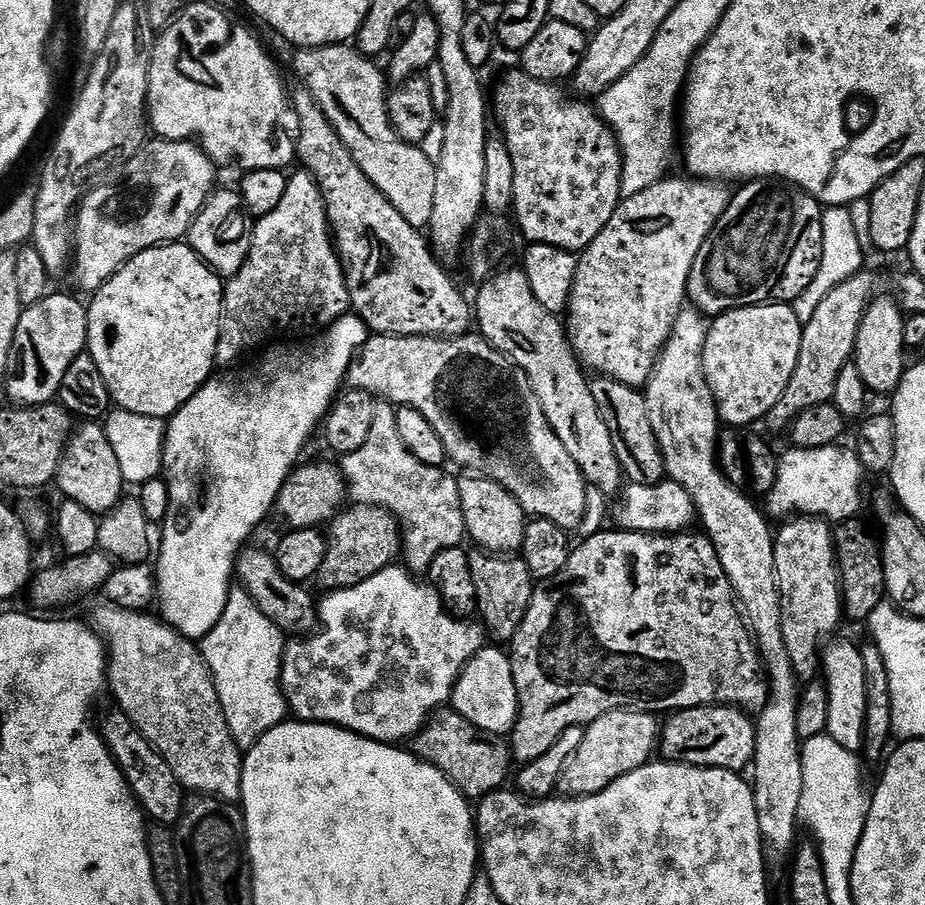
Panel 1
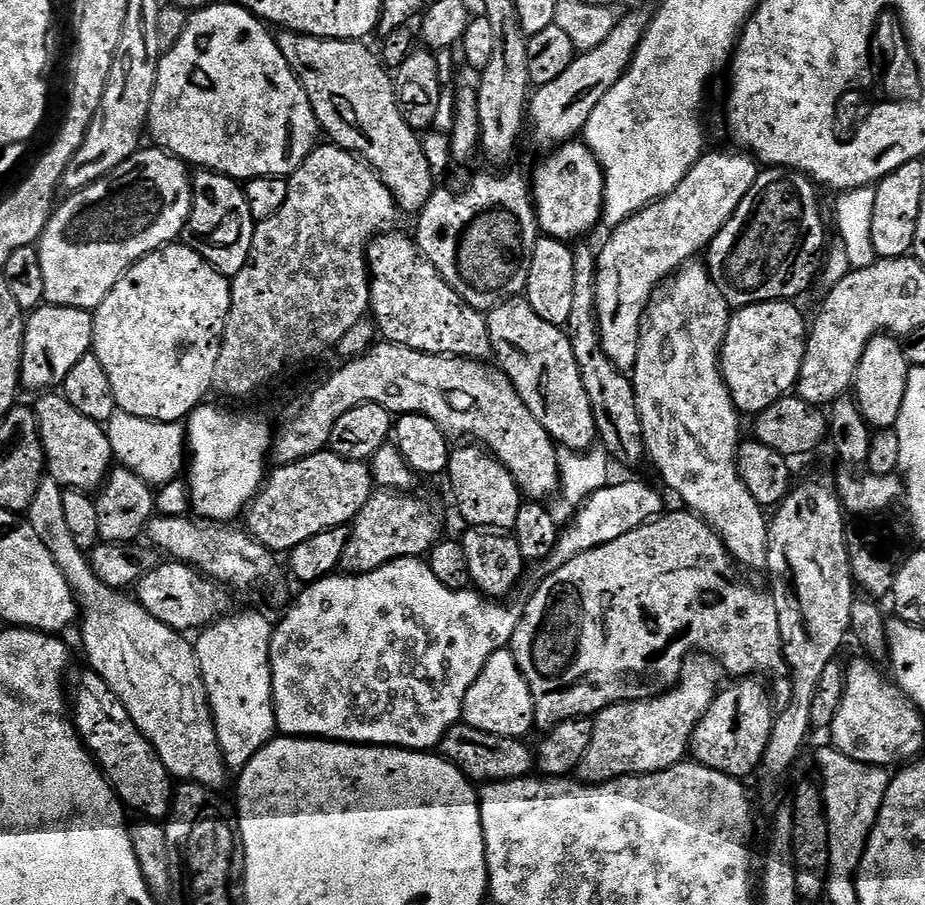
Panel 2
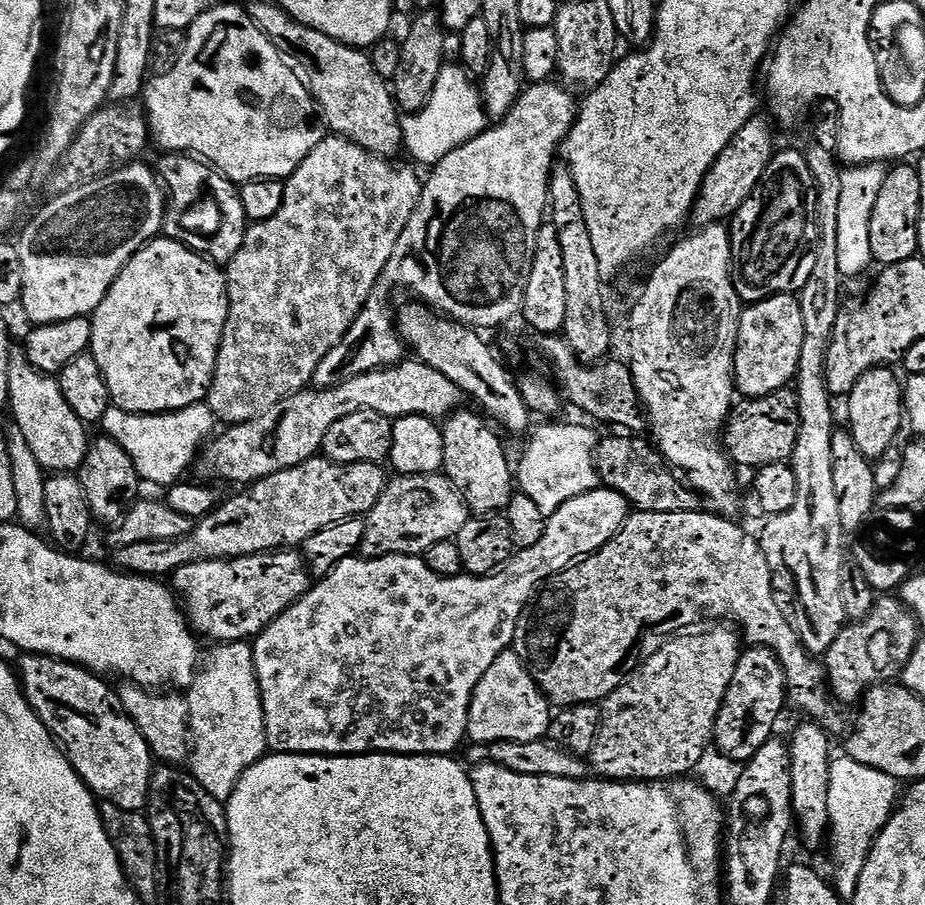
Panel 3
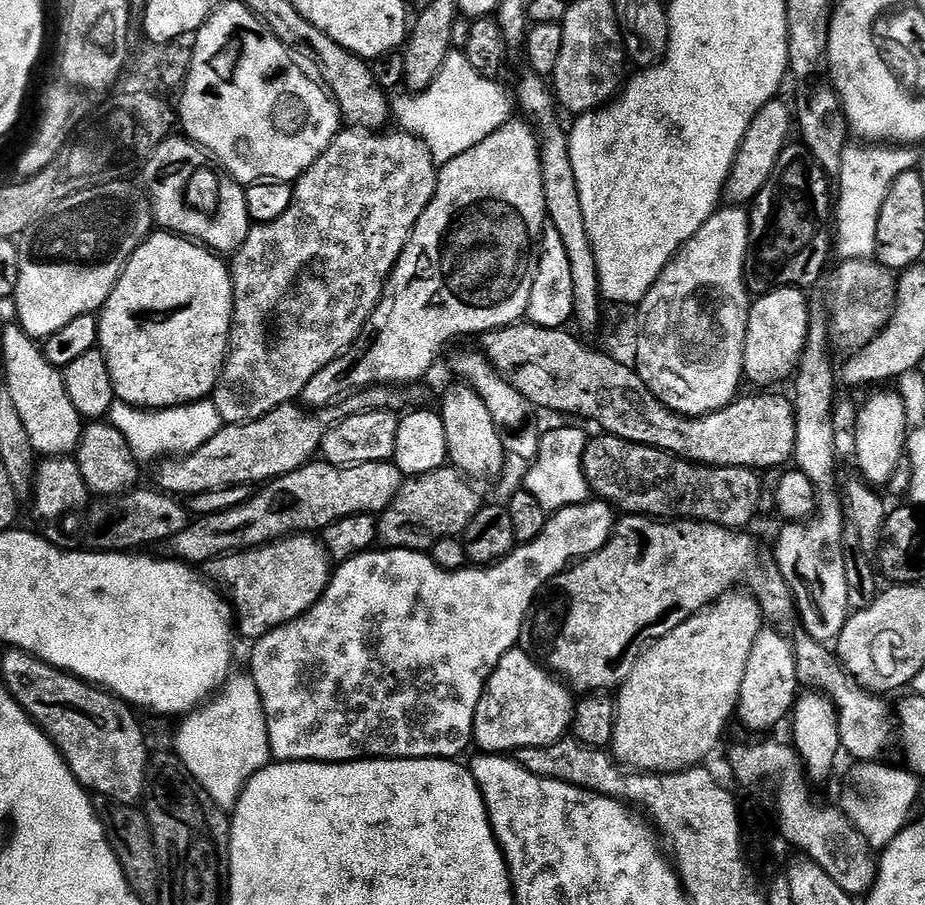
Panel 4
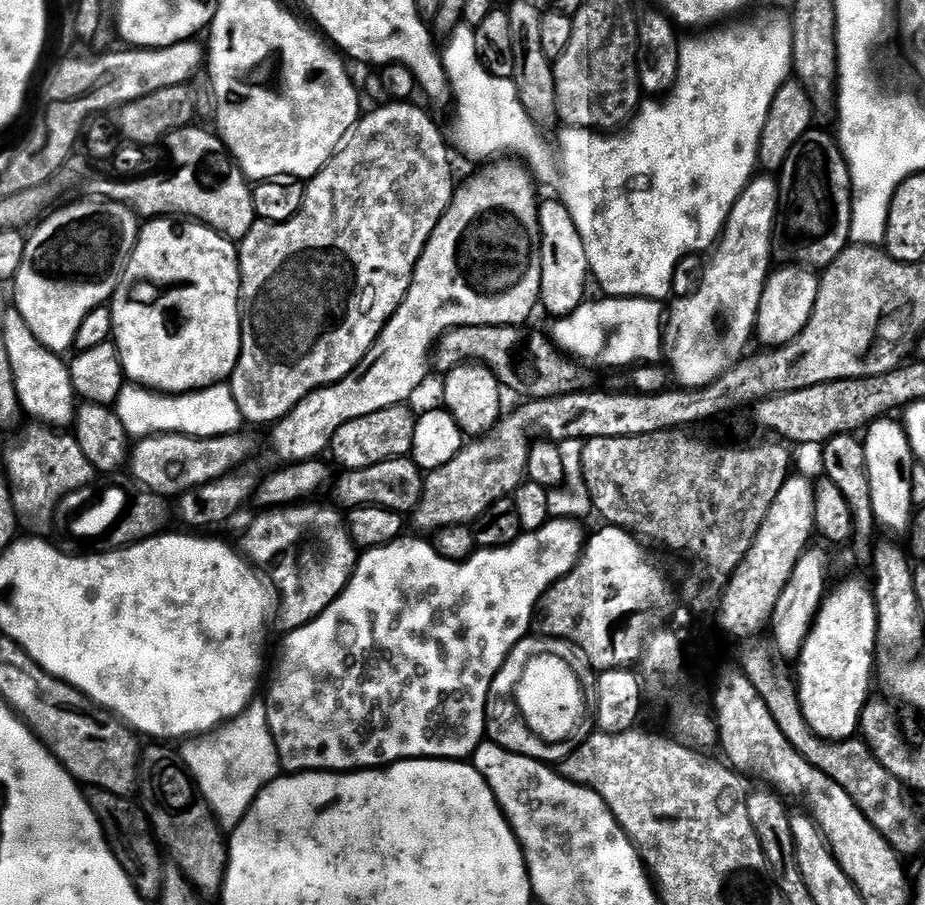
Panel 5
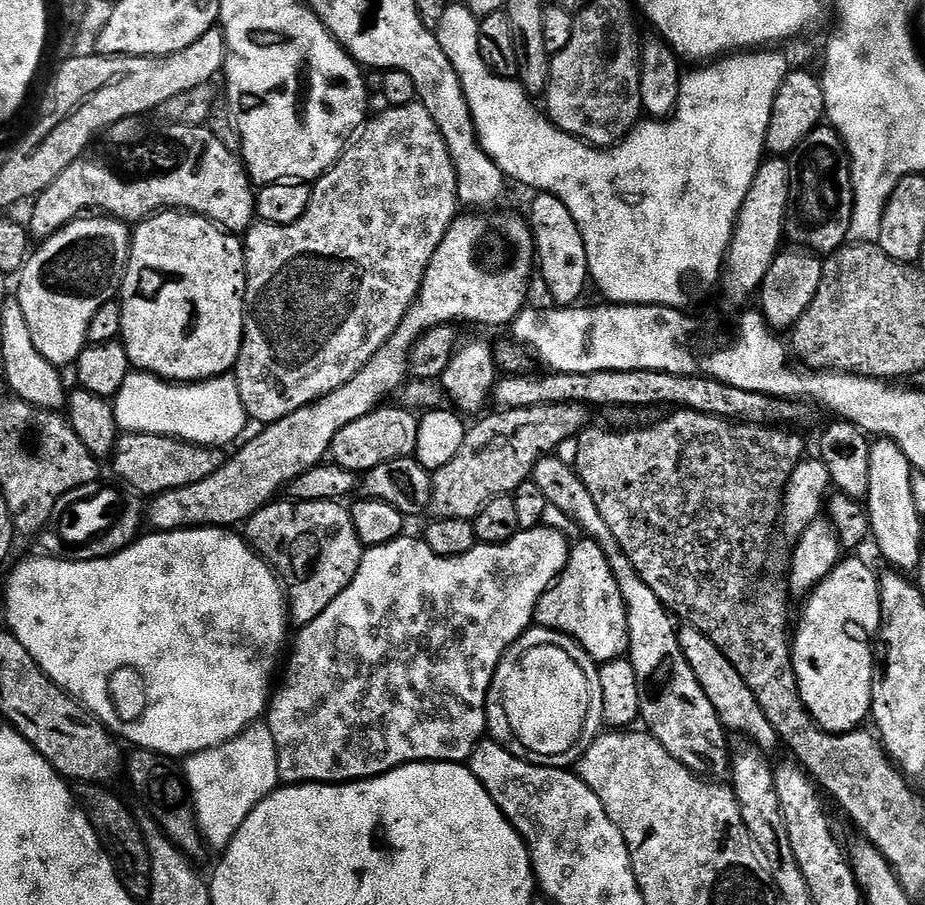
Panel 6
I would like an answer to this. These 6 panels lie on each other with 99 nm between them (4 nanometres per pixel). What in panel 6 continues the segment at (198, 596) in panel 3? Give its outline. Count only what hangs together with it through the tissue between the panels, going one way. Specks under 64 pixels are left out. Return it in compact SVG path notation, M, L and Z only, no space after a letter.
M280 498L258 510L243 525L242 535L282 581L290 616L297 625L314 622L354 578L366 551L354 530L352 513L334 500L293 502Z

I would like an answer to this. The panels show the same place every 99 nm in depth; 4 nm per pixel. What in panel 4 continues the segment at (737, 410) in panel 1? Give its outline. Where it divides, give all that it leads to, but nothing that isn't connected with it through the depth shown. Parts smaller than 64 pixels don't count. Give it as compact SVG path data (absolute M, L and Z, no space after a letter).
M776 286L765 296L756 296L752 313L748 319L748 338L744 347L744 375L750 381L770 384L774 380L782 380L797 369L808 344L808 328L811 326L810 300L804 297L805 289L800 286Z

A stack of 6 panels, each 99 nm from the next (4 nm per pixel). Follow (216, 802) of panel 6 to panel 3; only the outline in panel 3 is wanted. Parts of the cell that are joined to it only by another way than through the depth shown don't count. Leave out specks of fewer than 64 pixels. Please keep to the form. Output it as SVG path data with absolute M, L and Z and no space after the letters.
M224 642L217 648L220 649L217 650L212 665L205 672L203 669L199 673L196 683L186 692L190 740L194 745L190 756L190 771L207 792L214 794L214 798L227 802L242 774L250 765L257 764L260 757L269 751L269 746L253 645L248 642Z

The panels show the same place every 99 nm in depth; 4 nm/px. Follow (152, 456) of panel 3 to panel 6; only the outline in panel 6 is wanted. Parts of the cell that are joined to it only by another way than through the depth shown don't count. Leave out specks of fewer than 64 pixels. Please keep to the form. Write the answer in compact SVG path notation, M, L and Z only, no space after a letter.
M132 370L114 398L114 407L117 429L125 433L171 436L189 444L225 446L231 440L239 441L245 435L244 427L250 424L240 391L231 375L199 382L169 382L150 372Z

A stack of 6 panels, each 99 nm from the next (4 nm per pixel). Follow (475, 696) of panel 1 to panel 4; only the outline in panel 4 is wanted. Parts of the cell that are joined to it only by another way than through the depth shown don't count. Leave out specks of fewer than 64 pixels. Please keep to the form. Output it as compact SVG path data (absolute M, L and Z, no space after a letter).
M517 646L508 652L498 662L498 666L492 671L492 676L488 680L488 684L484 687L484 693L480 699L480 705L476 711L476 730L474 733L474 744L481 753L484 754L516 754L522 748L545 748L546 745L554 745L560 739L563 739L569 732L567 732L571 722L574 722L576 704L569 690L562 684L558 684L556 679L546 668L543 663L535 664L526 653L523 652L523 647Z

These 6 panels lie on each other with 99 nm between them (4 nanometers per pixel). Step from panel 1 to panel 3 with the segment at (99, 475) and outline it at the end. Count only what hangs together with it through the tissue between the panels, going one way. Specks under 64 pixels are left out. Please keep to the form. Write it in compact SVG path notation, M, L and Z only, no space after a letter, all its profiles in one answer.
M13 359L10 366L10 412L16 415L15 421L22 428L34 456L45 473L75 473L83 465L88 453L89 429L84 421L76 416L71 402L64 395L64 389L60 387L59 379L55 375L40 371L35 363L25 360Z

